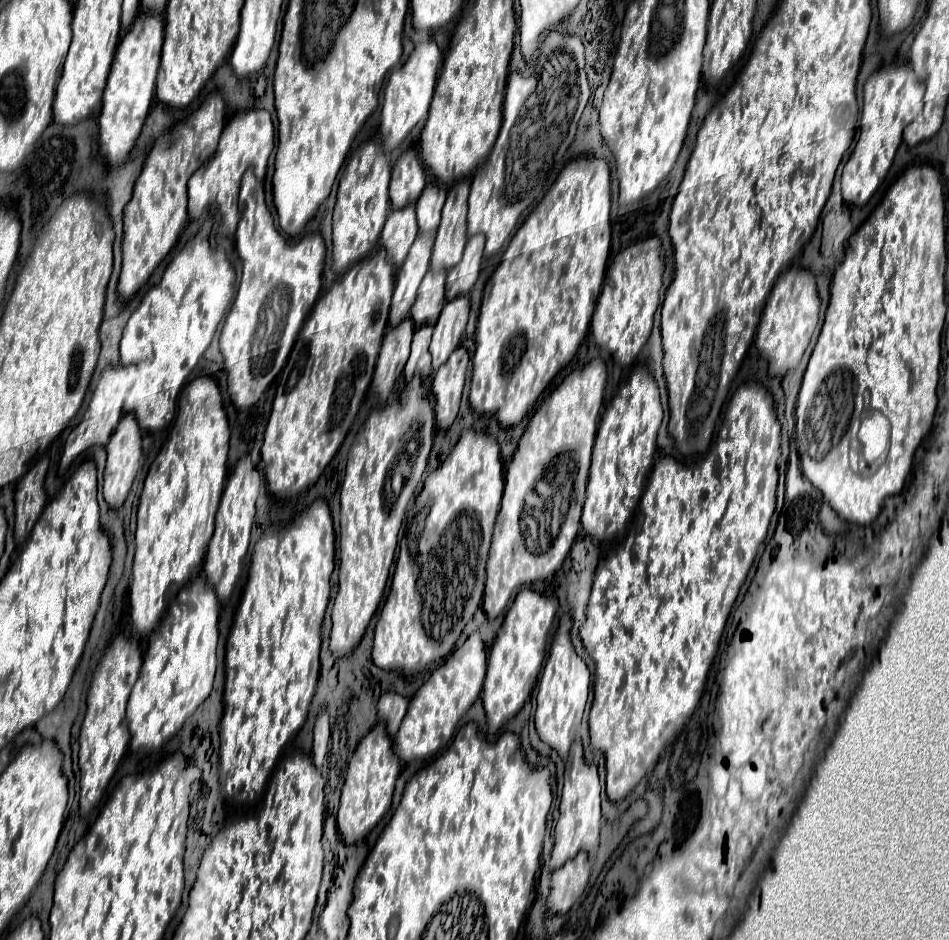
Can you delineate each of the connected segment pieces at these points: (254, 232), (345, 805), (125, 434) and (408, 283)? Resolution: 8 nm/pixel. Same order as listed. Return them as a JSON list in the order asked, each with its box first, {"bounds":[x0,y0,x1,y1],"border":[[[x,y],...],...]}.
[{"bounds":[220,195,324,409],"border":[[[256,195],[242,205],[240,223],[236,231],[236,251],[242,259],[242,279],[238,293],[234,297],[234,303],[230,307],[230,313],[226,315],[222,333],[220,333],[220,353],[224,355],[224,367],[228,373],[228,393],[232,403],[238,409],[248,409],[252,403],[256,403],[258,395],[252,389],[250,379],[250,333],[258,323],[258,311],[268,295],[278,285],[286,285],[290,289],[292,301],[290,301],[290,313],[286,319],[286,327],[282,333],[282,341],[286,345],[286,351],[292,347],[304,319],[312,311],[312,305],[318,299],[320,287],[322,287],[322,269],[324,269],[324,239],[320,233],[306,235],[302,243],[296,247],[286,245],[282,237],[278,237],[278,231],[274,229],[272,215],[264,203],[262,195]]]},{"bounds":[338,725,400,843],"border":[[[376,725],[358,743],[346,771],[346,781],[342,787],[340,809],[338,809],[338,829],[346,843],[356,843],[364,839],[370,829],[390,811],[394,783],[400,773],[400,759],[394,751],[392,737],[386,733],[386,725]]]},{"bounds":[102,413,142,509],"border":[[[134,413],[122,415],[114,435],[106,445],[106,451],[108,461],[104,471],[102,493],[110,507],[120,509],[140,469],[142,457],[142,437]]]},{"bounds":[390,233,434,327],"border":[[[434,233],[430,235],[418,235],[416,241],[412,243],[408,257],[404,265],[398,271],[396,279],[396,289],[390,305],[390,327],[398,325],[410,315],[410,307],[416,299],[416,289],[426,275],[430,267],[430,255],[432,255],[432,243],[434,243]]]}]

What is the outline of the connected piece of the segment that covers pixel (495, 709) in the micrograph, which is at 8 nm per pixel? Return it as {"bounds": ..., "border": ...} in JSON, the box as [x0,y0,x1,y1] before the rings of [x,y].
{"bounds":[482,589,558,733],"border":[[[522,589],[516,595],[512,607],[508,609],[488,655],[488,671],[482,689],[482,705],[488,717],[488,729],[492,733],[496,733],[502,723],[512,719],[530,697],[538,673],[542,669],[548,633],[554,623],[556,611],[558,611],[558,599],[540,595],[532,589]]]}

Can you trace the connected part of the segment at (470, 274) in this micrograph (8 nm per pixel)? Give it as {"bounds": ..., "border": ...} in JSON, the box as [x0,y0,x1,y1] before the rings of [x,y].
{"bounds":[446,235,484,301],"border":[[[482,235],[468,237],[460,263],[454,265],[446,277],[446,299],[448,301],[458,295],[468,295],[468,291],[472,289],[480,273],[482,251],[484,251],[484,237]]]}

